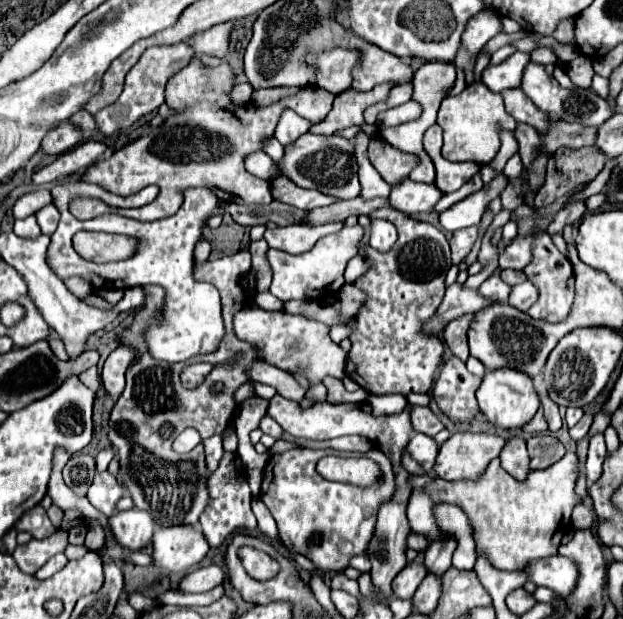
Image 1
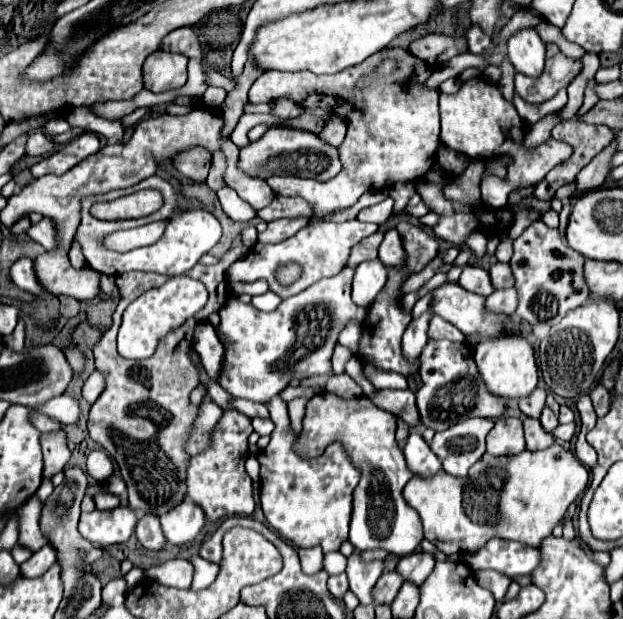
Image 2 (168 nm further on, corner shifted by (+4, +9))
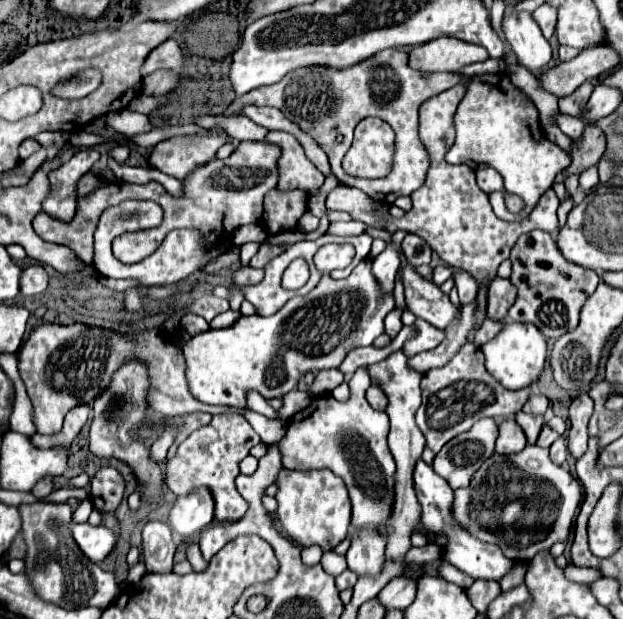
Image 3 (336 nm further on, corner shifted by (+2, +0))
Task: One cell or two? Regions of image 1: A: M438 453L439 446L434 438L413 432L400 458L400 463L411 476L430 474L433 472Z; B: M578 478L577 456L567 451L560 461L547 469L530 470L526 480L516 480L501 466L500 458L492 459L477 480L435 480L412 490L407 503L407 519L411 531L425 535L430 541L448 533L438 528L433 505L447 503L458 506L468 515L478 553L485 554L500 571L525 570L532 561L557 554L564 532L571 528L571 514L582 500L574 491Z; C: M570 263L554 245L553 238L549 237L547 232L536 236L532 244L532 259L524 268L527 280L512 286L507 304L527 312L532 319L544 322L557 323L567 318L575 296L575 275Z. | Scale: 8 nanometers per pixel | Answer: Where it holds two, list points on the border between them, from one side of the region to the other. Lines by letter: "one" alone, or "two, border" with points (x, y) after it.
A: two, border (405, 449), (415, 461), (424, 472)
B: one
C: two, border (527, 280), (536, 287), (538, 292), (537, 298), (527, 309), (527, 312)

